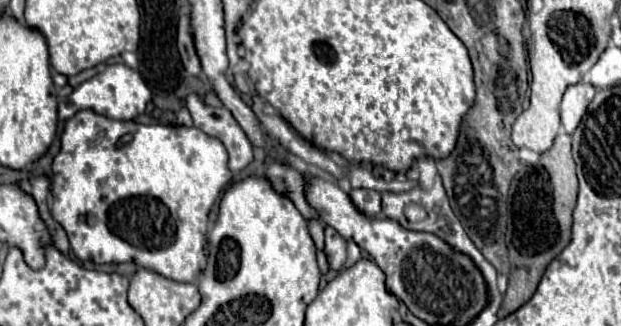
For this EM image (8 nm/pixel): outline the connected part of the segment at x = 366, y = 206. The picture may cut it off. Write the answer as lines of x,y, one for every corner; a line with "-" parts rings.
361,188
361,190
351,190
349,198
353,200
355,208
359,212
363,212
365,216
369,216
369,218
379,216
379,212
381,212
381,194
379,192

